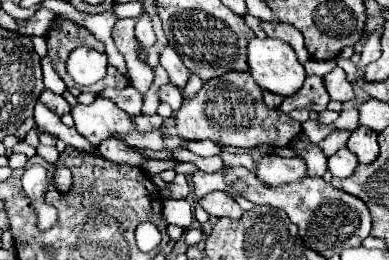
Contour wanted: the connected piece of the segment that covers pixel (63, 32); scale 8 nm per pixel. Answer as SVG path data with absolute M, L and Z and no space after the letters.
M65 16L55 18L55 22L47 30L45 38L47 38L47 56L51 58L55 72L63 78L67 88L75 88L75 82L65 72L65 60L77 46L91 46L97 52L105 52L103 42L99 42L87 28L71 22Z

